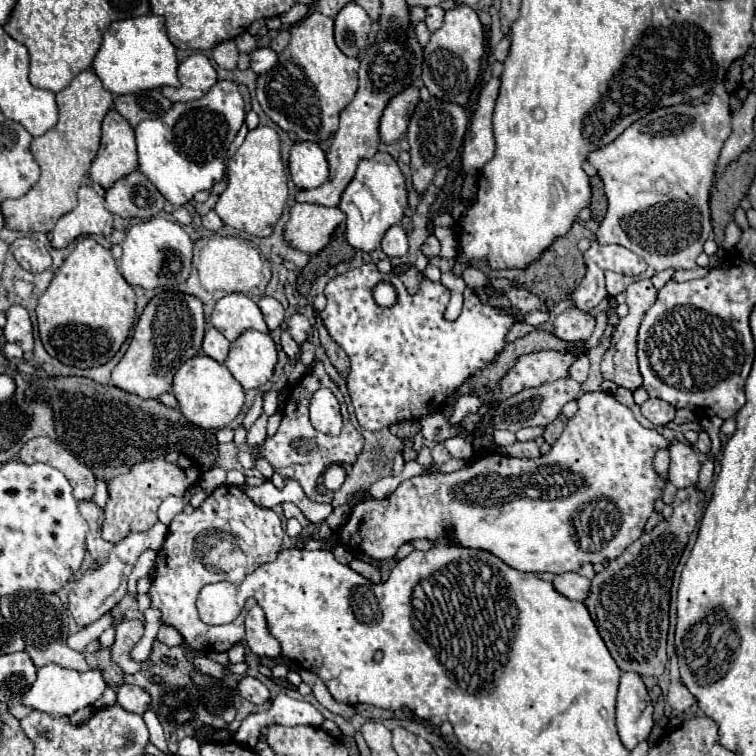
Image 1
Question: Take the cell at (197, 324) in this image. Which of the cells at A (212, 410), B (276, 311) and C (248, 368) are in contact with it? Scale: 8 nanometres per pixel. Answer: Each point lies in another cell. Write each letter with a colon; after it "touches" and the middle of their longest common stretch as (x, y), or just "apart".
A: touches (179, 367)
B: apart
C: apart

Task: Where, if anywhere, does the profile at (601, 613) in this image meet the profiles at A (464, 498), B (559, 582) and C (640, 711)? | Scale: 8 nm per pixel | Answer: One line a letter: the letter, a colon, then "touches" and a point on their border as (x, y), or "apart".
A: touches (625, 549)
B: touches (589, 590)
C: touches (632, 672)

